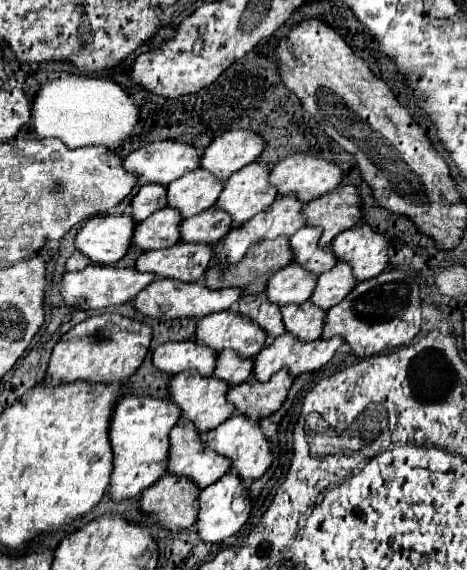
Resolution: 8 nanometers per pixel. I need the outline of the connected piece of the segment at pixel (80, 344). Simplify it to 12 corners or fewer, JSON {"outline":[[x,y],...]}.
{"outline":[[102,313],[54,345],[42,385],[124,383],[150,327]]}

